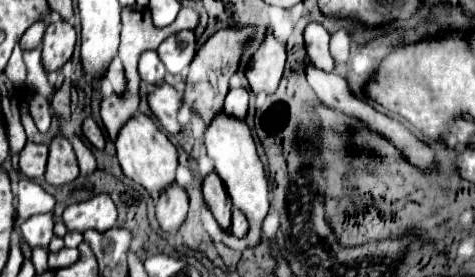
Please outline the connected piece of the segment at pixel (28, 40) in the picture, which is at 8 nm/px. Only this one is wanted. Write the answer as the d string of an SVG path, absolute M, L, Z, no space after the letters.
M37 20L35 24L31 24L19 42L21 48L37 48L41 44L43 32L45 32L45 20Z

